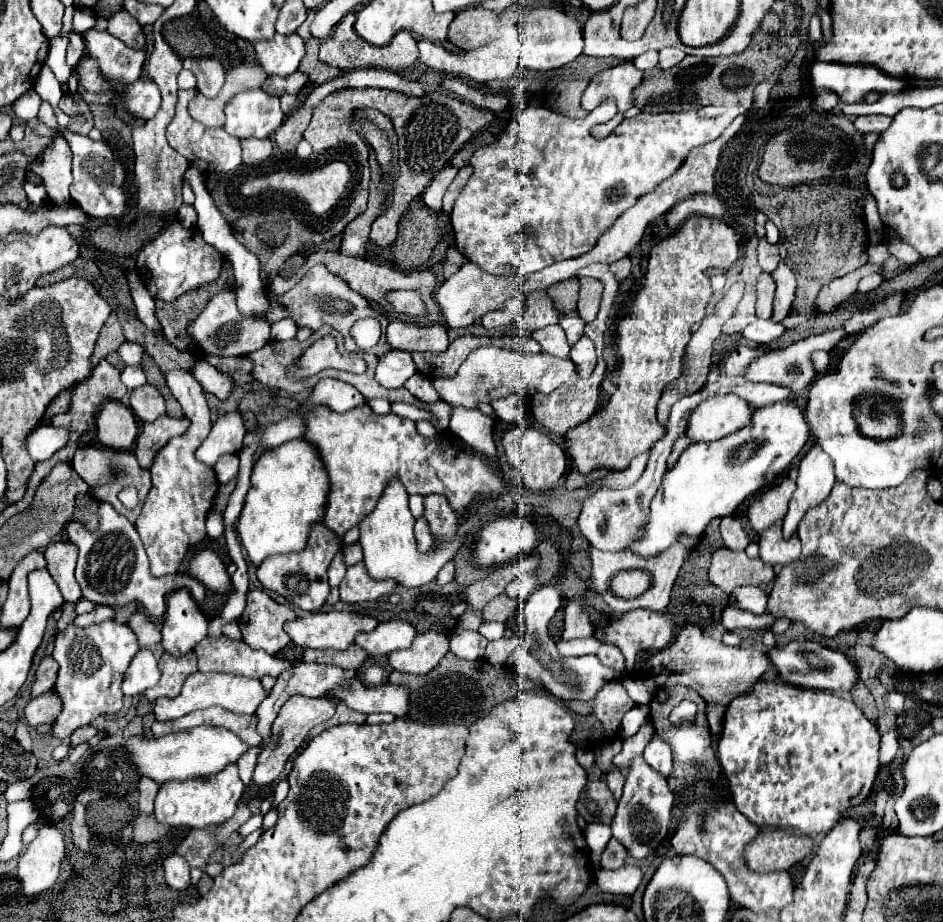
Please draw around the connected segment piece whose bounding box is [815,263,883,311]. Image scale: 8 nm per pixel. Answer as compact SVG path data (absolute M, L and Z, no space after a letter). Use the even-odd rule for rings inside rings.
M865 263L863 267L855 269L853 273L847 273L847 275L843 275L843 277L831 281L829 285L823 285L823 289L821 289L819 297L817 297L817 303L815 303L817 309L819 309L819 311L831 311L835 305L847 301L853 293L857 293L857 283L859 283L859 279L863 279L865 275L871 275L871 273L875 273L875 271L881 271L881 273L883 273L883 269Z

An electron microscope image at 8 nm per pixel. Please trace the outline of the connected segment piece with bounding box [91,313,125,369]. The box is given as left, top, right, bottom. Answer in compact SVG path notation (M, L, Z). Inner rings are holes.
M113 313L113 315L107 319L105 327L101 329L99 341L97 341L97 345L95 345L95 351L93 351L93 357L91 357L91 365L93 365L93 369L95 369L95 365L97 365L101 359L107 357L107 353L115 351L123 341L125 341L123 331L121 331L121 327L119 327L117 315Z

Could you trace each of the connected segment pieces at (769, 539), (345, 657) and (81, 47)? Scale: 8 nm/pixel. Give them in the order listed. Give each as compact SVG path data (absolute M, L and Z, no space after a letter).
M781 523L765 529L759 537L759 557L763 563L775 567L775 565L791 565L799 559L801 543L797 535L791 539L781 539Z
M351 645L345 651L335 651L335 649L323 649L323 651L305 649L303 651L303 661L305 663L335 665L335 667L345 669L347 673L353 673L365 659L367 659L367 653L357 645Z
M73 33L69 49L67 49L67 65L75 67L79 63L79 59L81 59L83 51L85 51L85 43L81 43L81 37L77 33Z

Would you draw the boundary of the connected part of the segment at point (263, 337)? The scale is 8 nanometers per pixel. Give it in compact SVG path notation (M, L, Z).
M221 291L215 297L209 299L207 307L187 323L187 335L203 349L205 355L215 357L235 357L235 355L247 355L249 351L257 351L261 343L269 341L269 321L257 321L257 319L245 319L237 311L235 305L235 293L233 291Z

